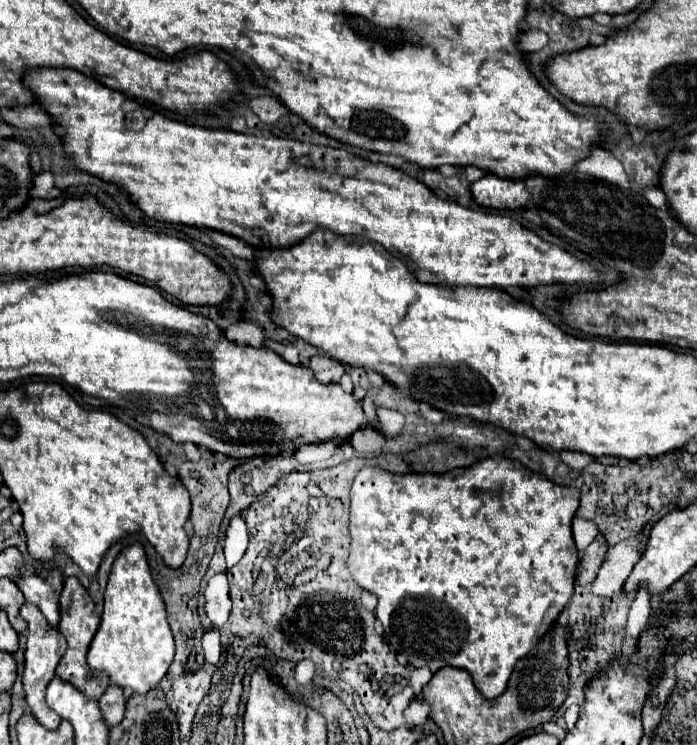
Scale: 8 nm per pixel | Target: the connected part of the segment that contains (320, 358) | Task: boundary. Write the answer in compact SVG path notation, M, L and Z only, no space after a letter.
M315 355L311 357L311 365L309 369L315 373L317 381L321 383L337 383L341 379L341 375L345 373L343 365L327 355Z

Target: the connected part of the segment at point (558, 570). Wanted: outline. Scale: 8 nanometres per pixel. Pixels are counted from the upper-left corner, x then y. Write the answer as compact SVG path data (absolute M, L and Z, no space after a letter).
M493 455L469 467L451 469L447 473L395 475L381 467L363 467L357 473L351 487L351 525L349 525L351 553L349 553L347 567L363 589L377 595L379 603L375 607L375 615L377 619L381 619L385 627L385 639L393 651L407 655L409 665L413 667L425 665L433 673L447 665L461 667L471 673L475 687L483 693L483 697L495 699L505 691L517 659L521 659L553 627L555 619L573 597L573 581L575 581L575 569L579 557L571 533L571 521L579 507L579 497L581 497L579 489L557 485L549 481L545 475L535 471L529 473L529 469L523 467L519 461L511 461L503 455Z

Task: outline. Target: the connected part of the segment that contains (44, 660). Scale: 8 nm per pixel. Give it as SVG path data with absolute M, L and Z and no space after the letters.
M25 603L21 607L21 615L23 619L29 623L27 631L27 651L25 651L25 673L23 673L23 687L27 693L27 705L31 707L31 713L37 717L37 721L41 725L45 725L47 729L57 729L61 723L61 717L47 705L45 701L45 689L49 685L49 681L55 677L55 667L59 663L59 659L63 657L63 649L65 649L65 637L59 633L59 629L51 627L47 623L47 619L43 619L43 613L39 611L39 607Z

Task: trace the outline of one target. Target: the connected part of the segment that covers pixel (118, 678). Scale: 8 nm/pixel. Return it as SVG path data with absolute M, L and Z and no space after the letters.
M141 543L123 549L111 569L101 625L89 647L87 663L95 673L107 673L111 683L129 687L135 693L147 693L167 673L175 655L173 633L167 623L165 603L153 583L147 557Z

